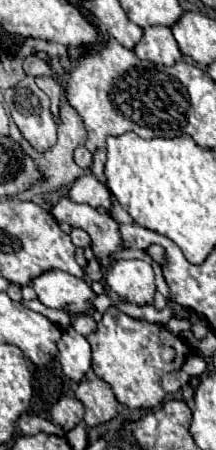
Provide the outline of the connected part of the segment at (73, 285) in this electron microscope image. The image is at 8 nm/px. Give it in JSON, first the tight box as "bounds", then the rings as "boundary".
{"bounds":[31,270,97,314],"boundary":[[[59,270],[45,272],[37,276],[31,284],[37,292],[37,298],[45,306],[53,310],[65,310],[69,314],[89,312],[93,308],[93,300],[97,298],[97,294],[85,280]]]}

